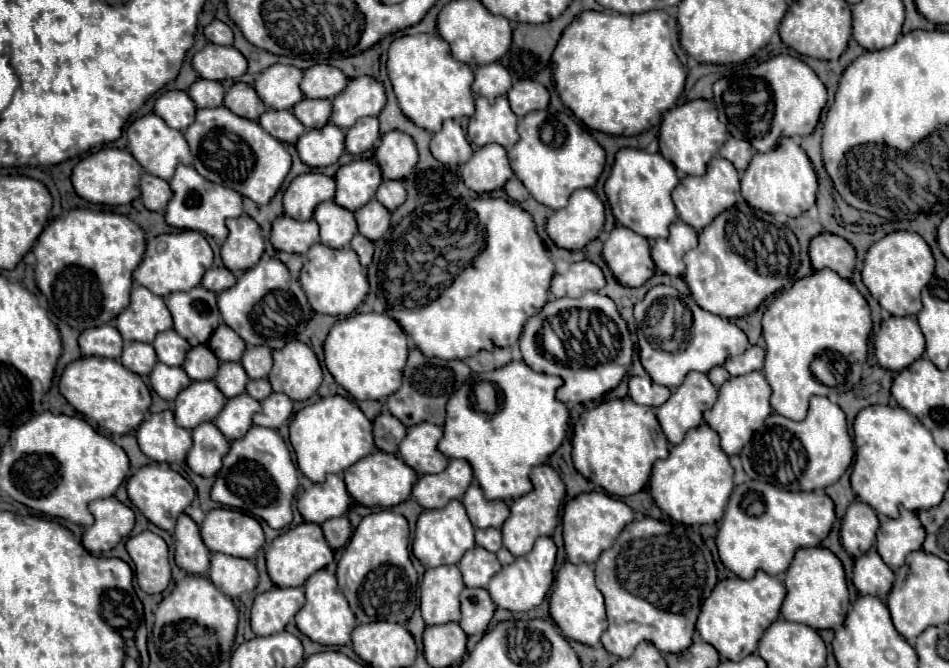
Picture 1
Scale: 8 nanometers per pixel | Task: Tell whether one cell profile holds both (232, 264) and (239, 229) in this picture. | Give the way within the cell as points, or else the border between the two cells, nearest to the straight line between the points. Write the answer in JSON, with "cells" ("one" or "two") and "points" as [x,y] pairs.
{"cells":"one","points":[[226,247]]}

